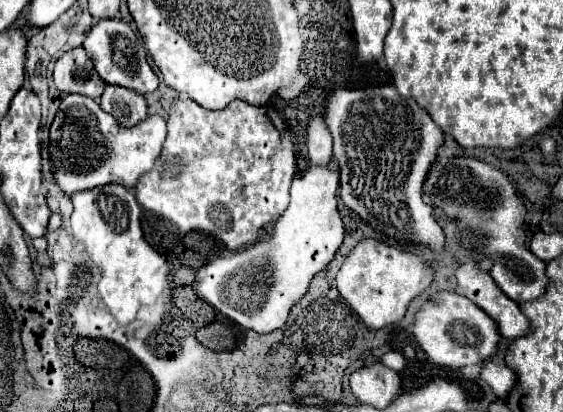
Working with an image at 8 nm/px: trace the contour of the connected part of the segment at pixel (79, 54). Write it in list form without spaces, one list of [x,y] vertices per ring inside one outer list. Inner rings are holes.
[[[81,46],[65,52],[57,60],[53,78],[55,78],[55,86],[61,92],[67,92],[67,94],[75,92],[75,94],[95,98],[95,100],[103,94],[103,88],[107,86],[101,82],[101,76],[93,68],[93,62],[87,58]]]

